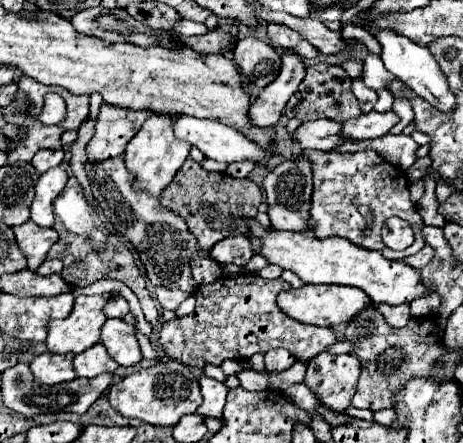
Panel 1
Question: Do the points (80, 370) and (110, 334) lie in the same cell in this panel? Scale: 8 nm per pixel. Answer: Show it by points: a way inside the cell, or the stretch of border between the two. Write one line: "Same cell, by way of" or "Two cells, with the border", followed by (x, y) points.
Two cells, with the border (100, 343), (107, 349), (107, 352), (111, 355), (111, 358), (115, 360), (117, 364), (120, 364), (120, 368)

